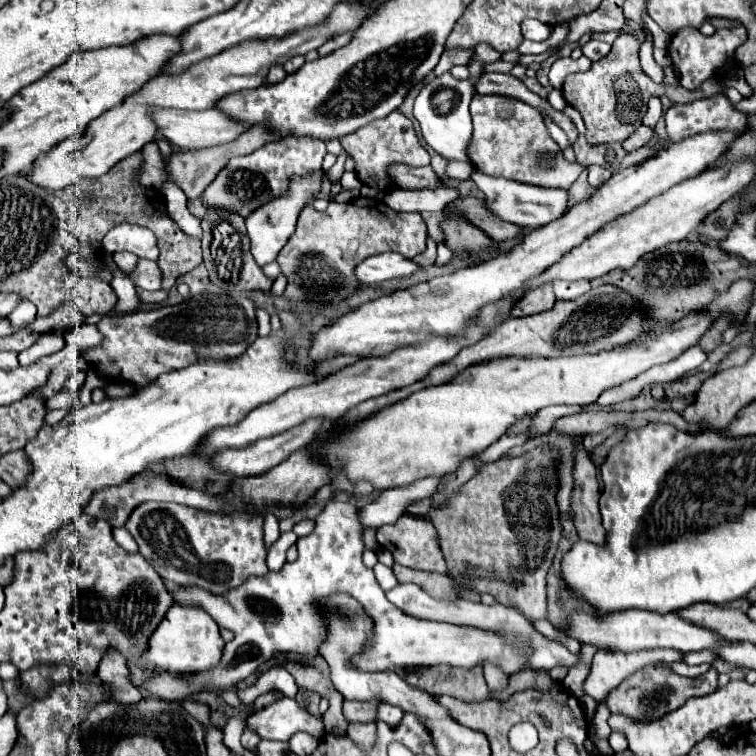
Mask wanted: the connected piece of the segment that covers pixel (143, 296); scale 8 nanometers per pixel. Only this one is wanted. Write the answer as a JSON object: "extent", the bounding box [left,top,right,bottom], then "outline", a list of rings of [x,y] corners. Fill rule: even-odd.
{"extent":[137,287,167,303],"outline":[[[137,287],[137,297],[143,301],[143,303],[161,303],[167,299],[167,291],[165,289],[159,289],[159,291],[145,291],[145,289],[139,289]]]}

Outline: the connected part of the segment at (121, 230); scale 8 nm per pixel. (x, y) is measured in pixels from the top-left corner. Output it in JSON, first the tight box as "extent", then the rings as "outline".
{"extent":[103,223,159,261],"outline":[[[123,223],[123,225],[113,227],[105,235],[103,247],[107,253],[129,251],[129,253],[135,253],[137,257],[153,259],[153,261],[159,257],[155,235],[147,227],[141,227],[141,225]]]}

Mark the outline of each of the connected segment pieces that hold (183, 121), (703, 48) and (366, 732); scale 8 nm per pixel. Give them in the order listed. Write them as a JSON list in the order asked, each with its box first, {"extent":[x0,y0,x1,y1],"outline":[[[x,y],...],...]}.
[{"extent":[151,107,247,151],"outline":[[[155,107],[151,111],[151,119],[157,125],[157,131],[175,147],[183,149],[183,151],[191,151],[191,149],[205,149],[205,147],[213,147],[213,145],[223,145],[233,141],[235,137],[239,137],[247,127],[241,123],[235,123],[233,119],[229,119],[227,115],[219,113],[219,111],[181,111],[181,109],[167,109],[167,107]]]},{"extent":[669,25,747,91],"outline":[[[737,25],[733,29],[717,29],[711,37],[705,37],[699,29],[695,27],[685,27],[681,31],[677,31],[673,37],[671,37],[671,43],[669,43],[669,57],[673,59],[673,65],[675,69],[679,71],[679,83],[693,91],[697,89],[707,77],[713,77],[715,73],[719,71],[731,71],[735,69],[735,49],[747,39],[747,31],[745,27]]]},{"extent":[347,723,377,753],"outline":[[[351,723],[349,725],[349,731],[347,735],[359,745],[361,751],[369,753],[375,745],[375,739],[377,739],[377,723],[365,723],[365,725],[357,725],[357,723]]]}]

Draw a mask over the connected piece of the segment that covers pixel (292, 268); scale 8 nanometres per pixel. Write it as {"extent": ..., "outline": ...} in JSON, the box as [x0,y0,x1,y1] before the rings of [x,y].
{"extent":[277,197,427,303],"outline":[[[357,197],[349,203],[331,201],[323,213],[307,205],[297,219],[295,233],[277,255],[281,273],[287,277],[283,297],[295,303],[345,303],[361,287],[355,277],[355,267],[363,259],[385,251],[419,255],[427,247],[427,237],[427,225],[419,213],[397,213],[377,199]]]}

